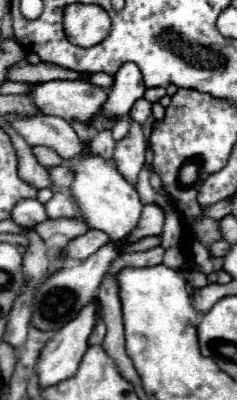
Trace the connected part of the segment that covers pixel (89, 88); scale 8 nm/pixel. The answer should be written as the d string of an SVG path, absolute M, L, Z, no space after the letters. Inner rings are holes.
M51 80L39 84L29 96L43 114L59 116L67 122L81 120L87 124L101 112L107 92L83 80Z

